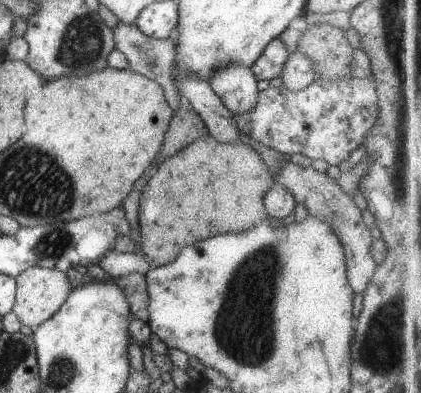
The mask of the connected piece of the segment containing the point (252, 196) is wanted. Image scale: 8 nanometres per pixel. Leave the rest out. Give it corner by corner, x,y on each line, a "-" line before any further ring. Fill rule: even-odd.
210,135
199,137
187,149
159,165
157,173
157,181
149,181
145,185
138,208
142,253
152,268
171,263
185,245
193,245
217,233
239,233
255,227
257,223
267,221
264,197
275,184
275,180
271,177
261,155
253,151
251,145
243,142
239,145
229,145
215,141

